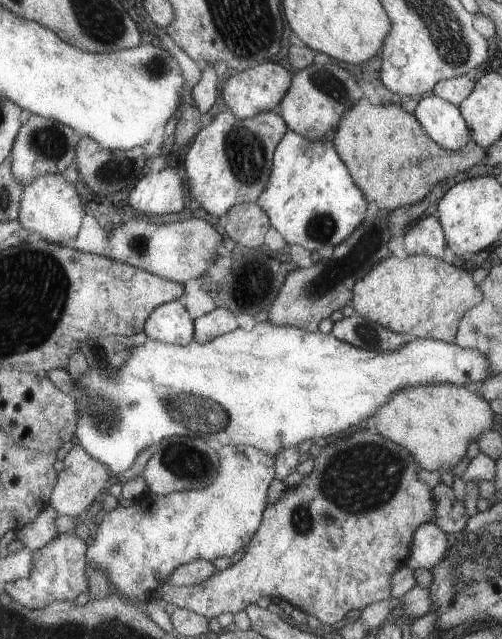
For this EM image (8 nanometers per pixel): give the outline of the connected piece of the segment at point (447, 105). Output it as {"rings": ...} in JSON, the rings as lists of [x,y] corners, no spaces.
{"rings":[[[433,94],[419,99],[413,116],[440,147],[456,151],[470,140],[469,128],[458,106]]]}

